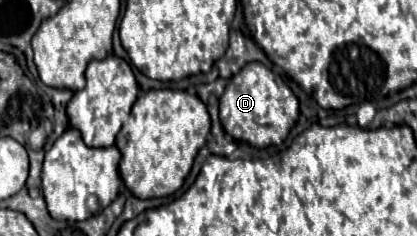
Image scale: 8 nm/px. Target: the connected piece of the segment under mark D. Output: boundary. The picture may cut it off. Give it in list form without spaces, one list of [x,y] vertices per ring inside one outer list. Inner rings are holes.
[[[258,61],[248,63],[240,73],[236,73],[226,85],[224,95],[220,97],[220,121],[226,133],[260,149],[280,145],[288,137],[298,115],[300,111],[296,95],[290,91],[280,75],[272,73]]]

